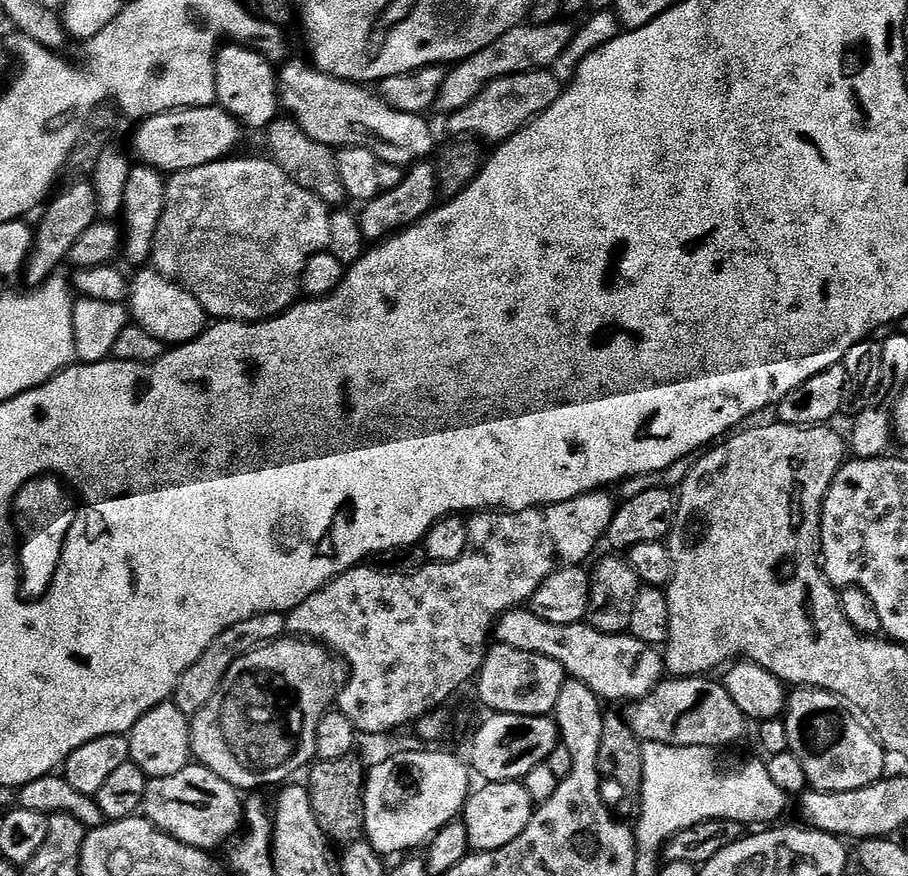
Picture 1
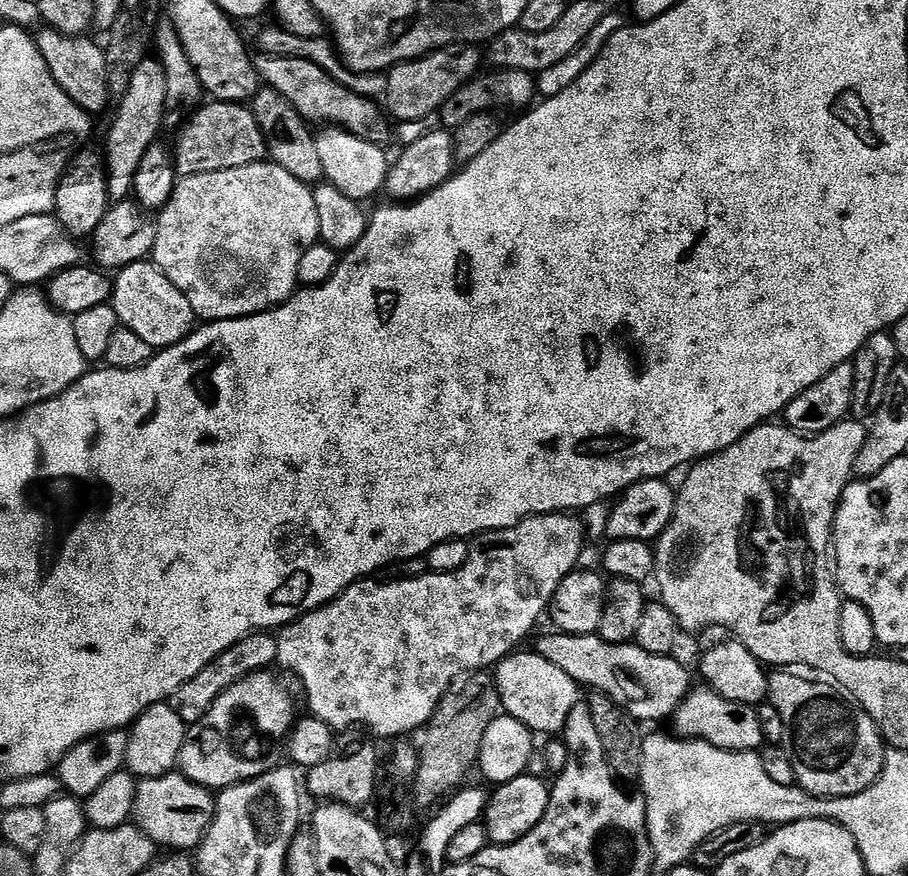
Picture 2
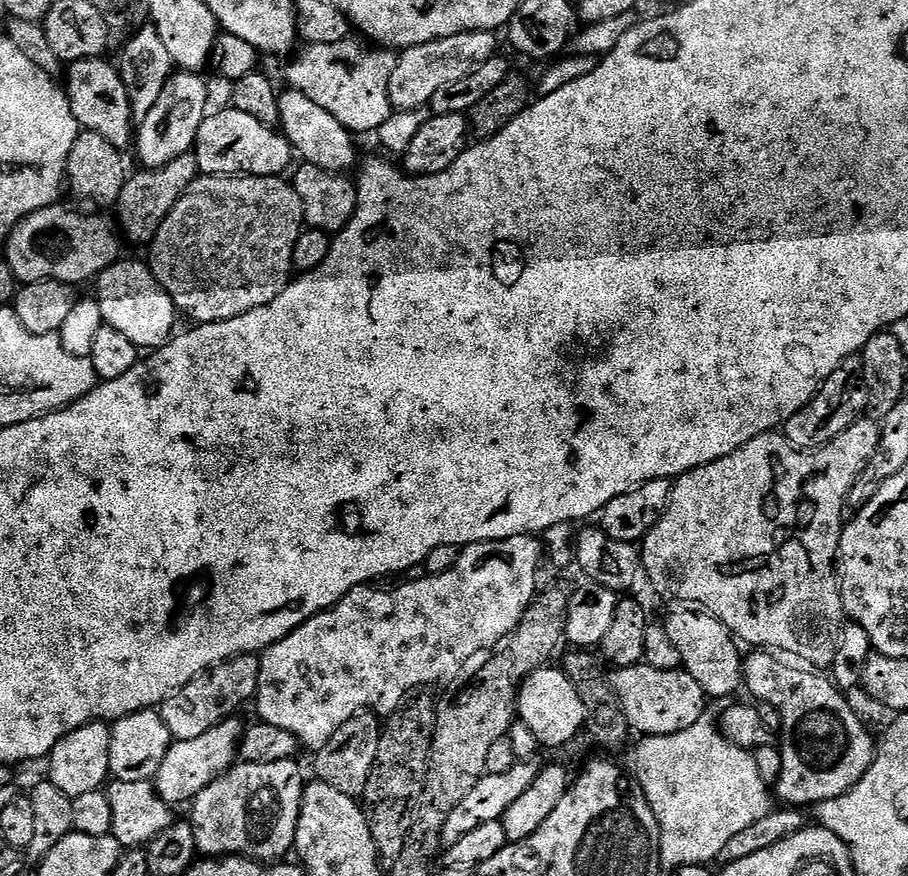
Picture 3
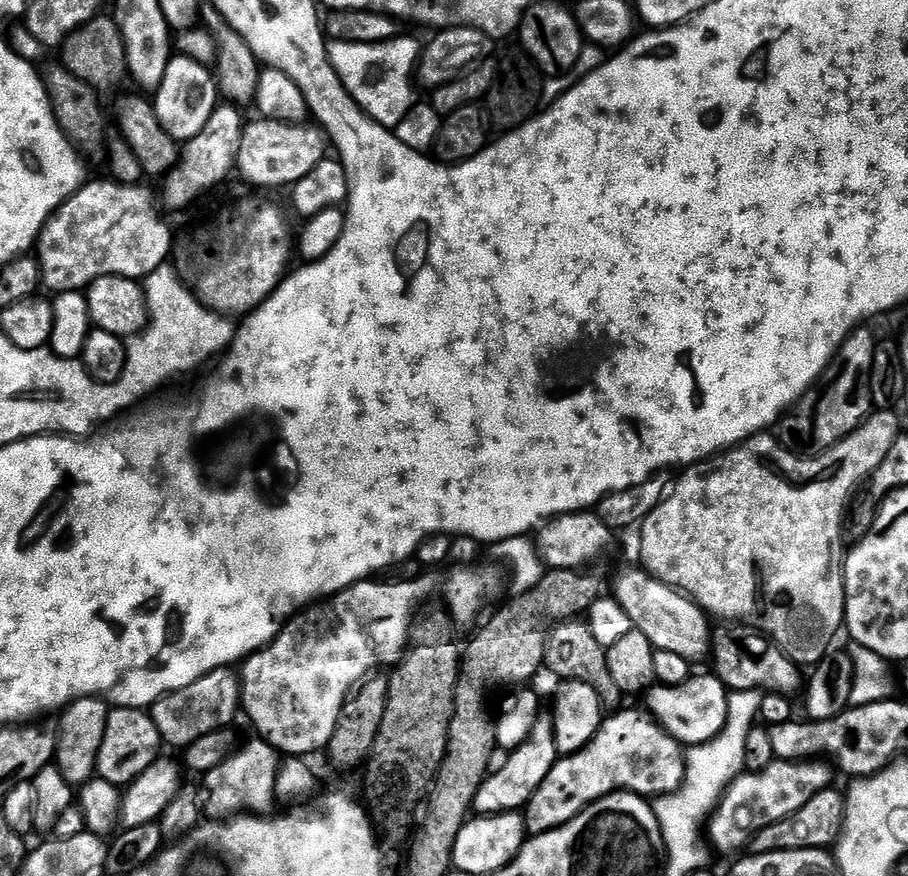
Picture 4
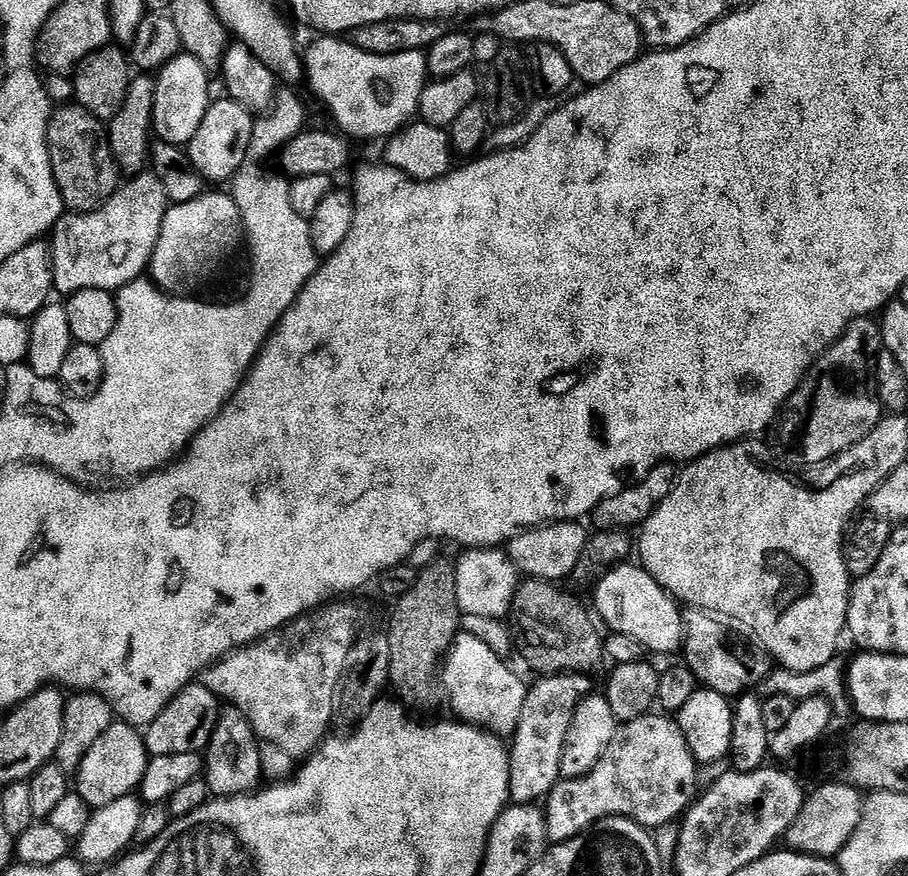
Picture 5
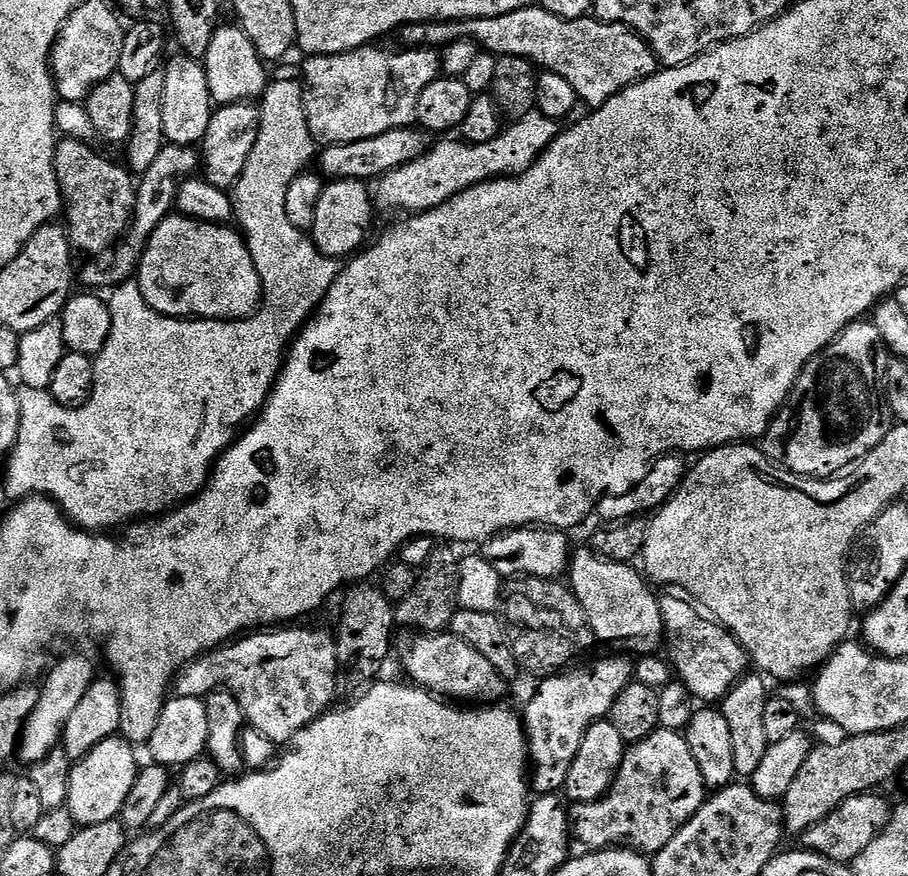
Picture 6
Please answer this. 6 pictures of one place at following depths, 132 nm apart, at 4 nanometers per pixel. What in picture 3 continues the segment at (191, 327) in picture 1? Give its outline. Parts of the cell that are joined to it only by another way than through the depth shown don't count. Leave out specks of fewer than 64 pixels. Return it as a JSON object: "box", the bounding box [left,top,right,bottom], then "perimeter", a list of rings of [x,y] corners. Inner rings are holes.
{"box":[94,258,178,350],"perimeter":[[[124,258],[101,272],[95,284],[94,298],[100,304],[104,322],[114,330],[119,330],[124,337],[130,338],[136,348],[155,350],[163,348],[172,339],[177,331],[178,309],[170,294],[166,294],[156,283],[151,271],[144,270],[132,276],[132,264]]]}

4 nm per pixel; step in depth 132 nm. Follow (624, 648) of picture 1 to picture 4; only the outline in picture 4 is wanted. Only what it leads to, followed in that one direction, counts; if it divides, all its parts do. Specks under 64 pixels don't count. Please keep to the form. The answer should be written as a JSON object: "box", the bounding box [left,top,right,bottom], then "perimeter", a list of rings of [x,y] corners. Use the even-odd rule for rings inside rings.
{"box":[647,674,729,746],"perimeter":[[[712,674],[702,677],[701,680],[689,678],[685,684],[649,687],[647,696],[649,708],[647,711],[651,719],[681,746],[705,744],[719,736],[724,728],[724,719],[728,716],[729,693]]]}

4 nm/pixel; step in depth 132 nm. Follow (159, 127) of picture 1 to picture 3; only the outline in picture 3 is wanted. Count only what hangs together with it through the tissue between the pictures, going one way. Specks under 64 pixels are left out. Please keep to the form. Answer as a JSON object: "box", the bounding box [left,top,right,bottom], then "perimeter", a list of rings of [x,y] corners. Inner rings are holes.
{"box":[194,106,294,176],"perimeter":[[[225,106],[221,112],[213,111],[204,117],[202,126],[196,135],[194,145],[194,155],[196,157],[196,167],[206,176],[277,176],[289,166],[294,160],[294,149],[283,133],[277,132],[273,128],[266,127],[258,122],[256,118],[245,114],[242,110],[231,106]]]}

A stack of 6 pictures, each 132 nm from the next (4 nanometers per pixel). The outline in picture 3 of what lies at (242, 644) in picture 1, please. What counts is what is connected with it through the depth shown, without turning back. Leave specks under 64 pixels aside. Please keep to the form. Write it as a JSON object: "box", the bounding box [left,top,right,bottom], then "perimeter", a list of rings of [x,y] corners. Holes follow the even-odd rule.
{"box":[159,654,260,741],"perimeter":[[[249,654],[235,656],[224,664],[218,664],[198,678],[191,680],[186,687],[159,705],[160,717],[166,722],[173,741],[202,738],[206,730],[218,726],[224,720],[235,717],[236,711],[244,703],[251,701],[258,690],[260,656]]]}

